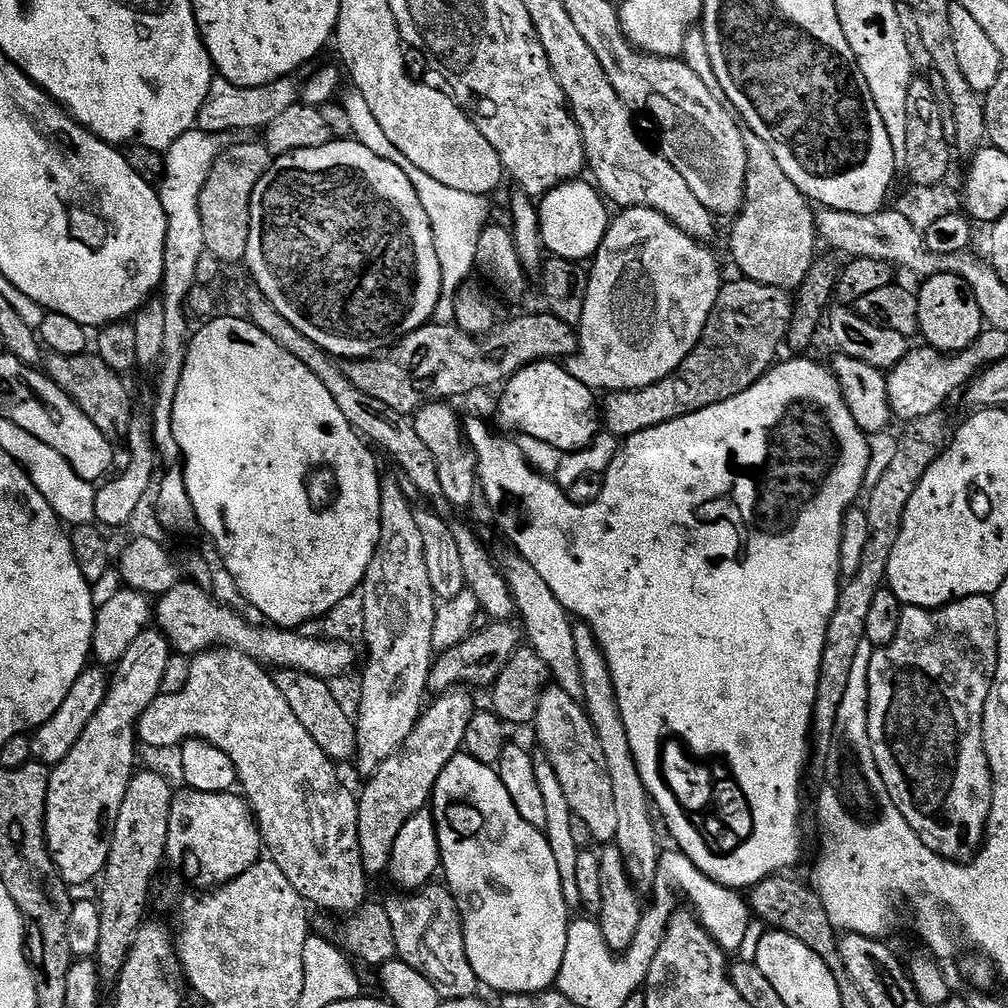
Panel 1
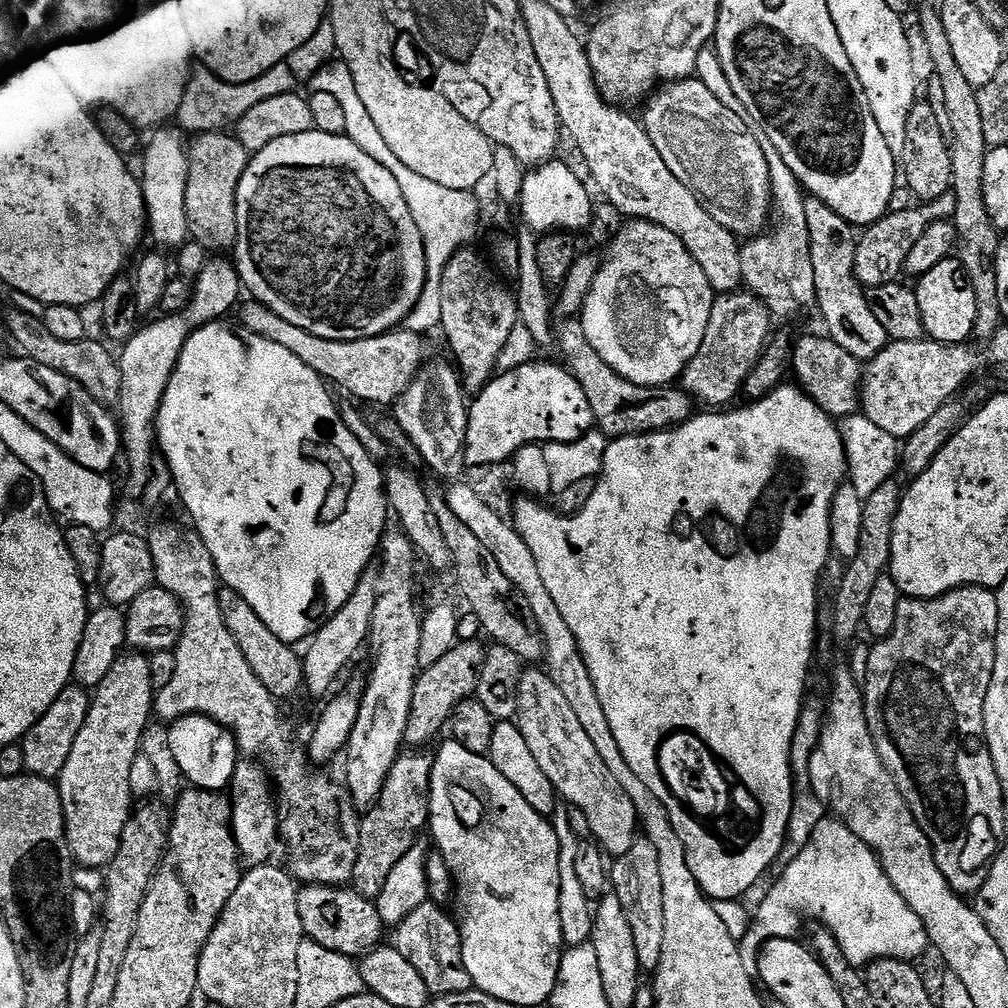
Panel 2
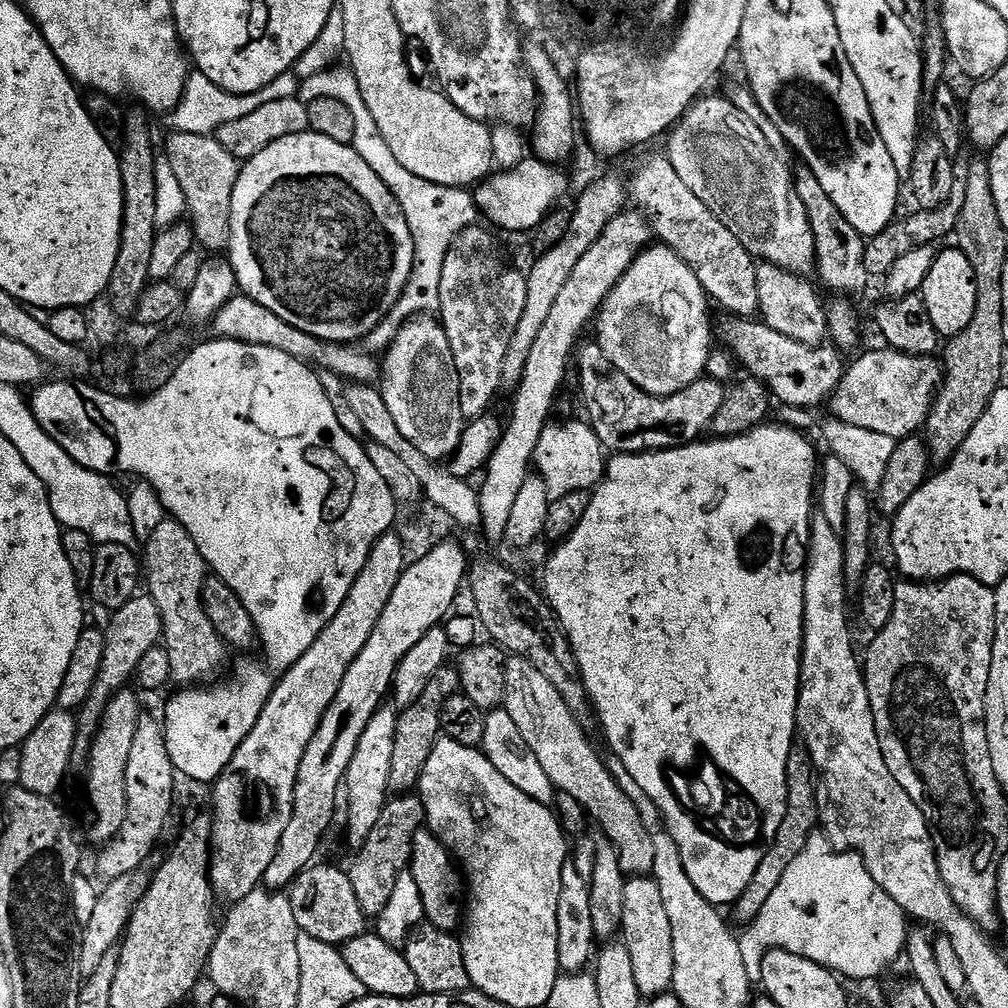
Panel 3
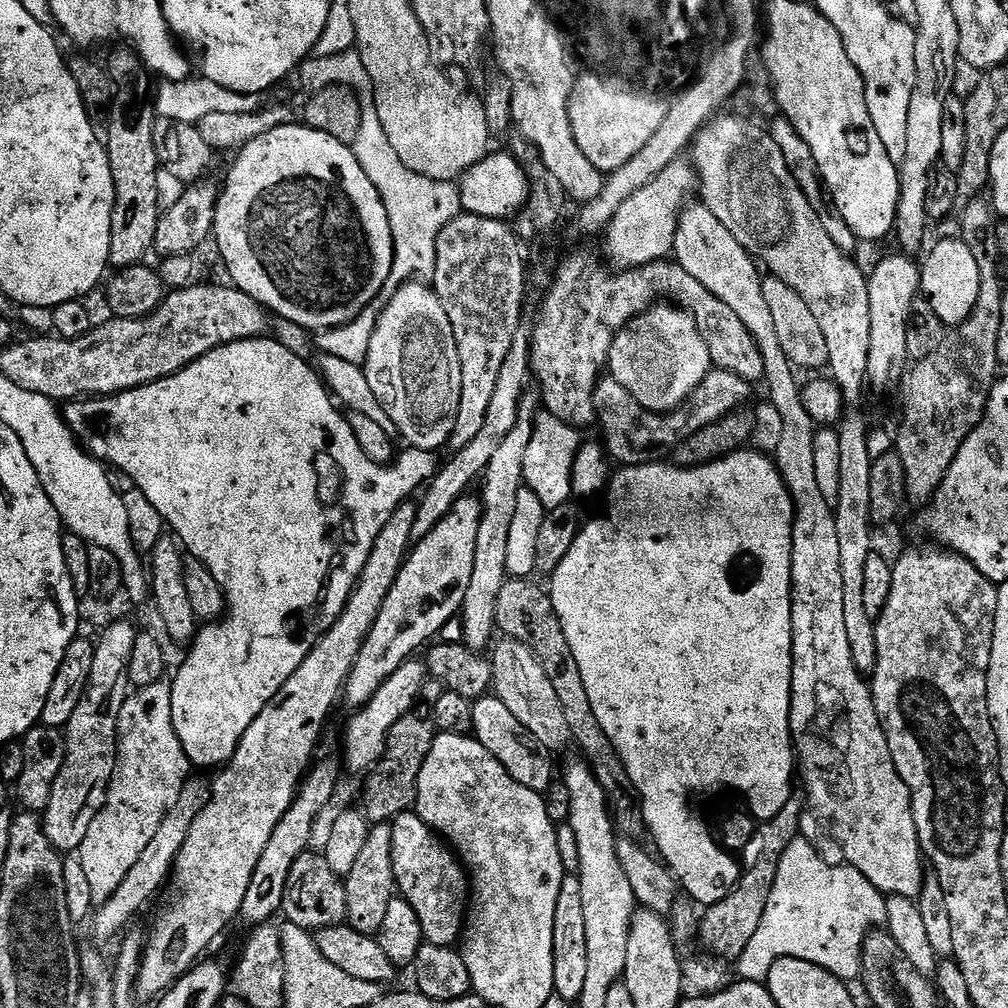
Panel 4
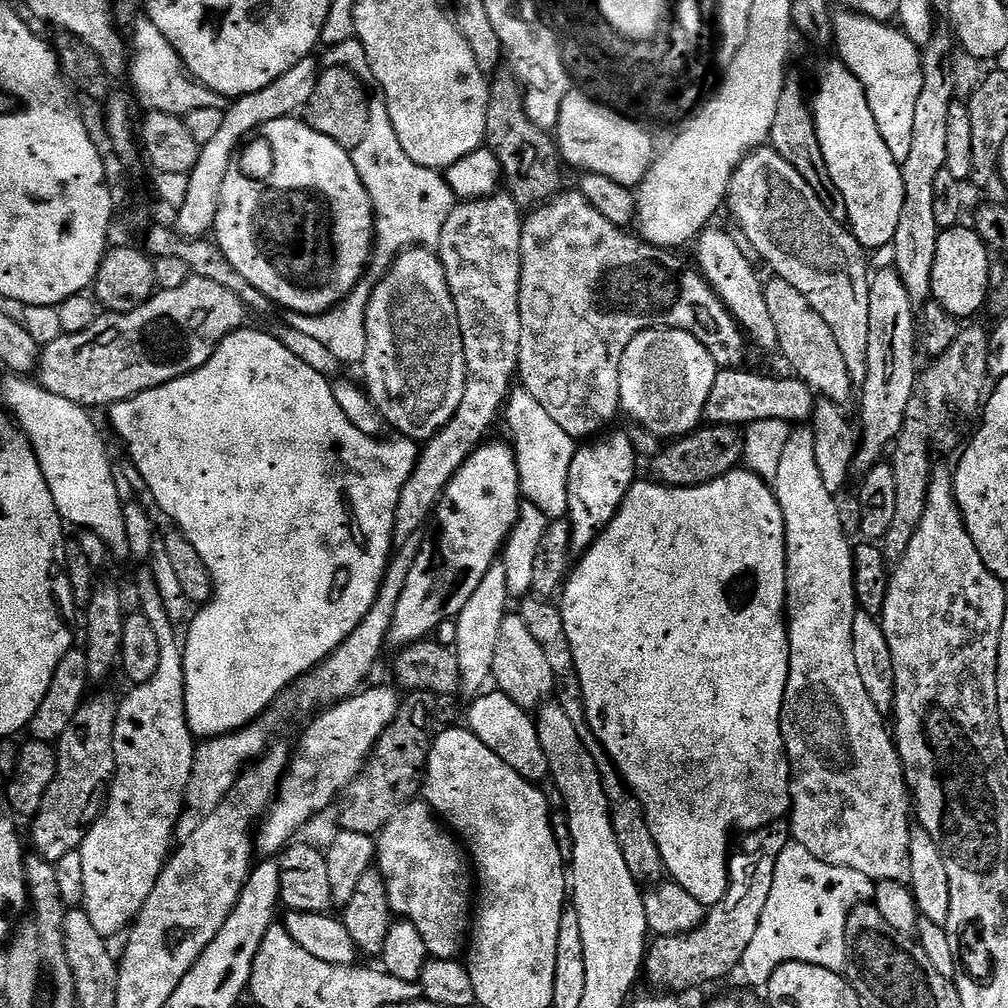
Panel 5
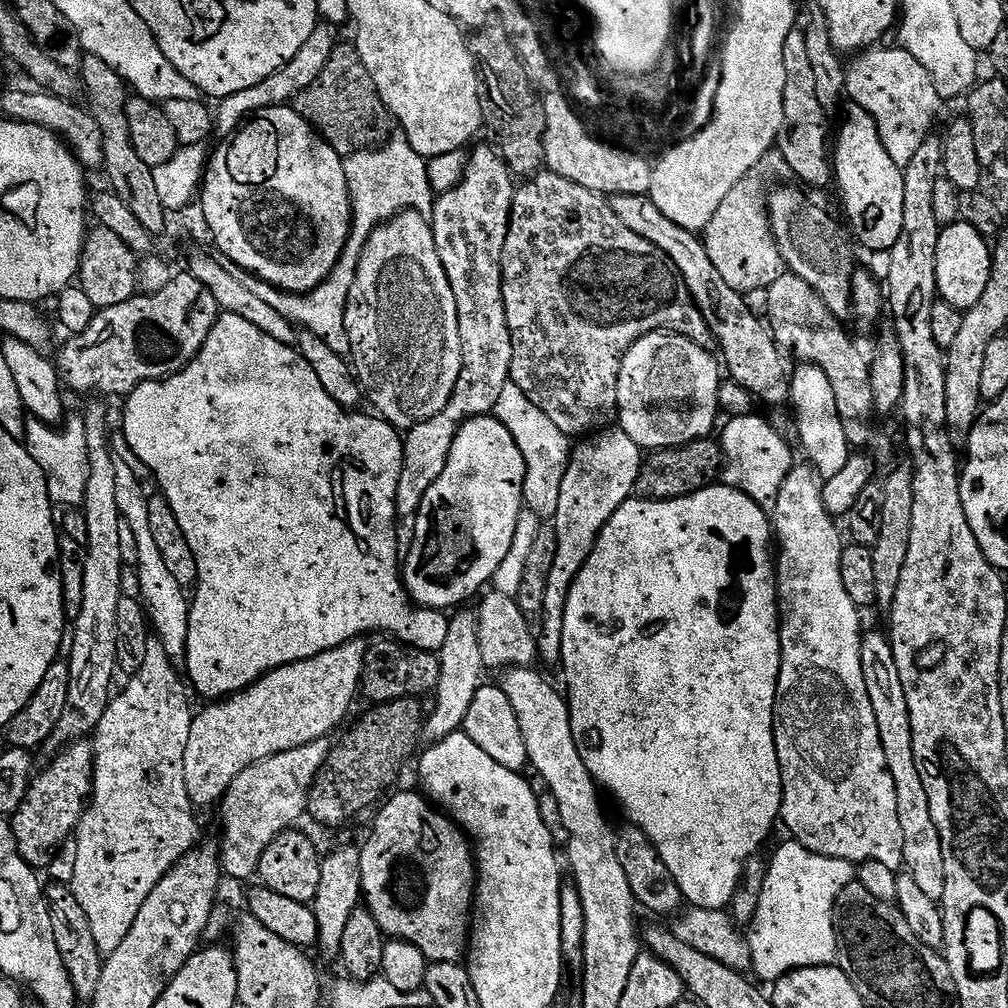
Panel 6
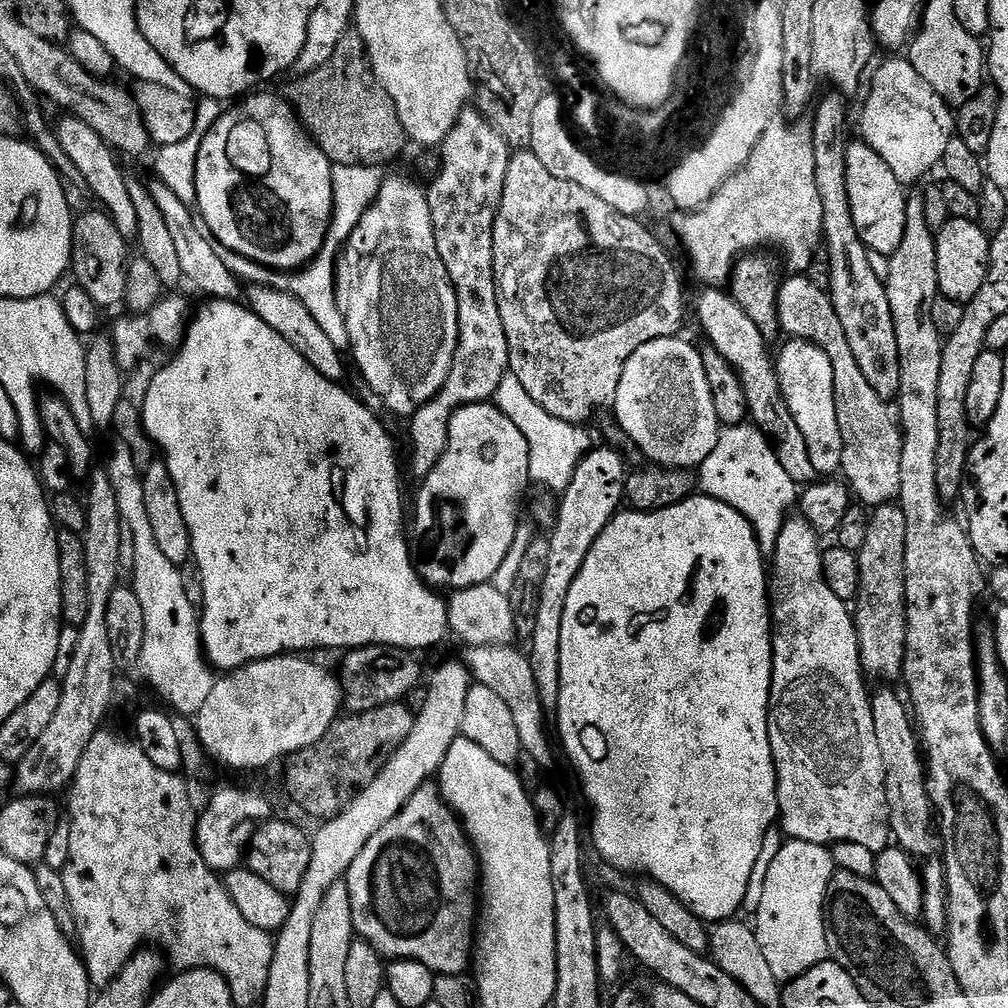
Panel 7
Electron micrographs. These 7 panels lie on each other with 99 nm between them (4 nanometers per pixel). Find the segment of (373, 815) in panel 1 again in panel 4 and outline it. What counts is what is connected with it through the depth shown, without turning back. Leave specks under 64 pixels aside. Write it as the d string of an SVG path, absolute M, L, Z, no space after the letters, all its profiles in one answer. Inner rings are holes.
M380 822L369 827L366 845L362 846L362 851L358 854L353 869L344 881L348 927L358 930L360 934L376 936L386 918L386 909L390 907L390 902L397 895L391 823Z

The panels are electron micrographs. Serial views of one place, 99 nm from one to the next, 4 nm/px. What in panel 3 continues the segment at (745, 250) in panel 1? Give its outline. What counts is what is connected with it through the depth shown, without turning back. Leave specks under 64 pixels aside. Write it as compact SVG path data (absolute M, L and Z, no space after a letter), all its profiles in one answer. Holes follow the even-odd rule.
M757 263L759 319L778 334L786 334L803 344L823 344L829 339L826 304L820 301L811 279L799 276L777 264Z

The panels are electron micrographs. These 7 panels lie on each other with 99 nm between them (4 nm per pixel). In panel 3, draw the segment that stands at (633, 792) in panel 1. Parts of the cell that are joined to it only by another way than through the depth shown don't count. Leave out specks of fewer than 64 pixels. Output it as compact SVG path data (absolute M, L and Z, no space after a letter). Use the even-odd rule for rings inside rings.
M651 875L625 879L619 935L630 952L634 982L638 982L641 997L651 998L669 991L674 976L674 940L670 935L670 918L662 902L662 893L658 891L658 882Z

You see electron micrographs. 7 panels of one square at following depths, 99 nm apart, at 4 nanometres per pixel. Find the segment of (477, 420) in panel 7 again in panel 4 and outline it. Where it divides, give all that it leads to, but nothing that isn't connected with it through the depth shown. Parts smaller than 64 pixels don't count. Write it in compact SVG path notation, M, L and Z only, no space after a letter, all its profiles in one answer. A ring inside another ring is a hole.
M472 494L458 497L457 501L453 503L453 508L434 526L434 530L431 530L426 538L422 538L409 551L408 558L404 561L394 586L390 586L390 594L386 598L386 602L382 602L382 610L350 670L348 681L344 683L343 695L346 700L348 696L349 709L359 710L368 704L370 698L374 698L374 694L398 670L398 666L413 659L414 654L419 653L416 651L420 647L423 649L429 642L435 641L439 637L436 635L455 616L457 619L461 615L466 590L470 586L470 574L474 574L474 546L478 546L480 506L481 501L477 497L475 500Z

